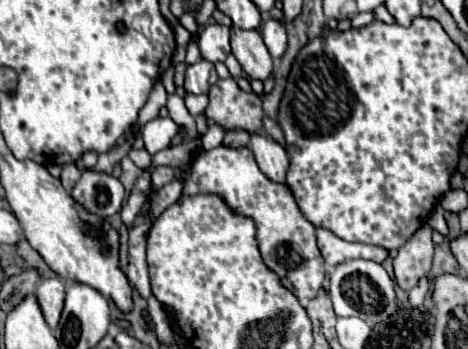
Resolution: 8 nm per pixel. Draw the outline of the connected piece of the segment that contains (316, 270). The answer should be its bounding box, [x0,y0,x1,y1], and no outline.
[182,144,326,300]

